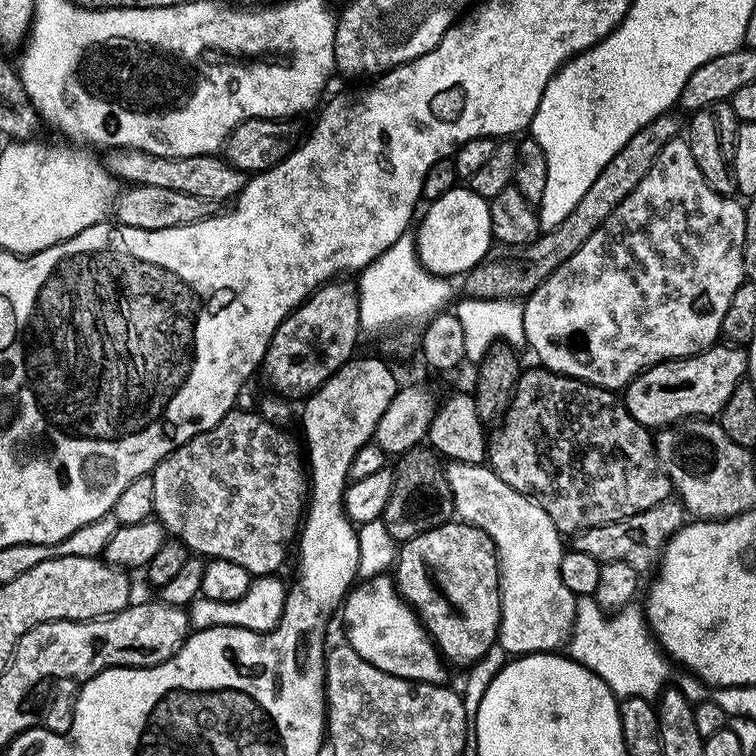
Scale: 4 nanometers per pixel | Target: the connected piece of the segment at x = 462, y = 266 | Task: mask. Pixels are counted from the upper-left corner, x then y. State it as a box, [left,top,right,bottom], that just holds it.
[414,186,493,278]

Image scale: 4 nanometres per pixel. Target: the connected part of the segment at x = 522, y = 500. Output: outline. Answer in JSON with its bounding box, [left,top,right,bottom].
[444,460,577,657]

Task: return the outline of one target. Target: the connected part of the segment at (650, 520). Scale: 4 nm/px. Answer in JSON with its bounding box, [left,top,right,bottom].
[570,498,686,574]

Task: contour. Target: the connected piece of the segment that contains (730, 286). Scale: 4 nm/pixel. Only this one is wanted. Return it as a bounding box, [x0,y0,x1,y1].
[523,138,746,390]

